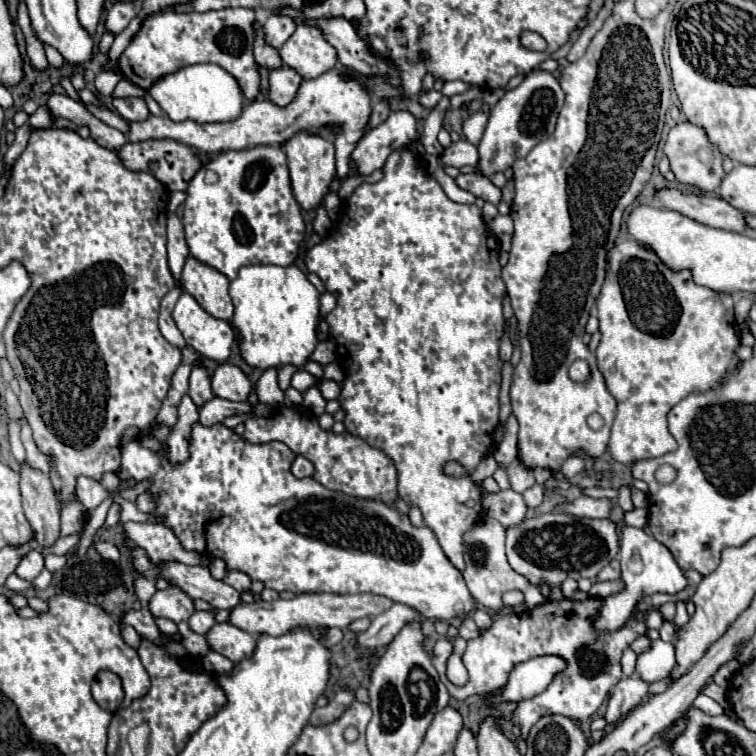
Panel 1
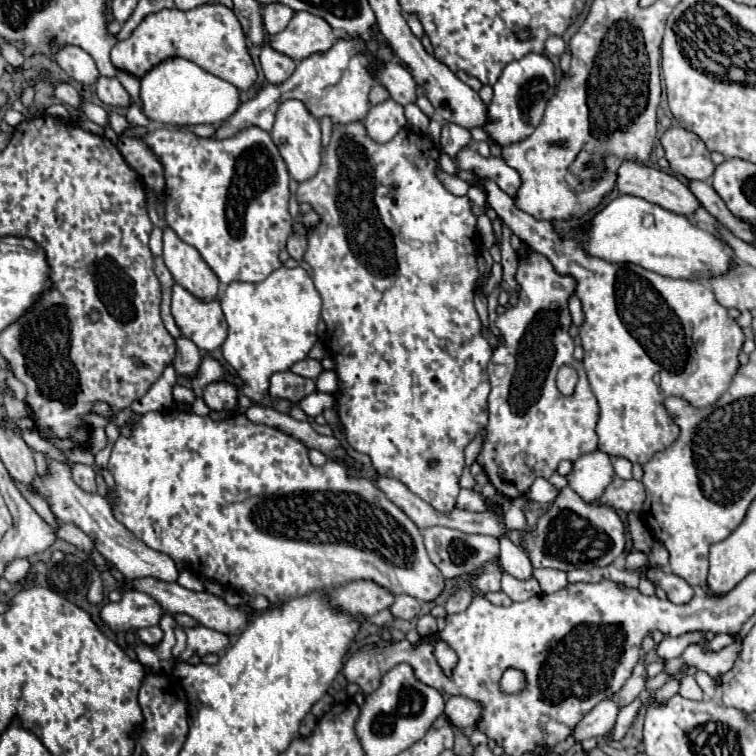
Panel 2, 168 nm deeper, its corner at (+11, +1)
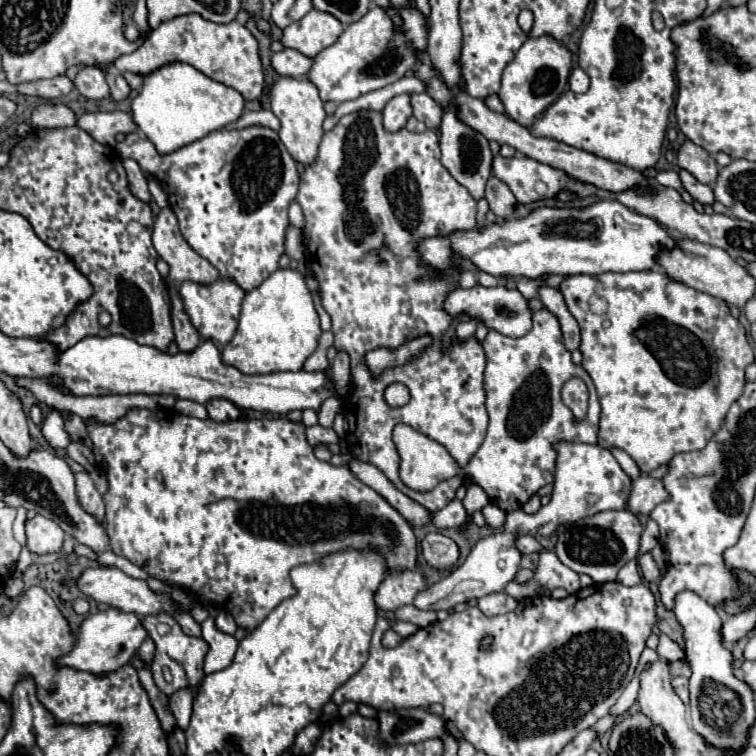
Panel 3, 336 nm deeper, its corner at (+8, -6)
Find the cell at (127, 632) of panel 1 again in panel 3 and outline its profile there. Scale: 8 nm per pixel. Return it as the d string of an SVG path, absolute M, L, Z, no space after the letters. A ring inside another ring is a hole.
M157 614L157 616L145 616L143 618L143 626L147 628L149 636L153 638L157 650L155 650L155 658L153 658L153 666L151 666L151 672L153 672L153 680L157 684L157 688L161 692L165 692L167 696L171 696L175 690L183 688L183 686L197 686L203 678L203 660L205 660L205 654L209 650L209 644L203 640L203 638L193 638L193 636L187 636L181 626L175 622L173 616L169 614ZM159 622L165 622L171 626L171 632L165 634L165 636L159 636L157 634L157 624ZM163 666L169 666L171 674L173 674L173 680L171 682L165 682L163 678Z

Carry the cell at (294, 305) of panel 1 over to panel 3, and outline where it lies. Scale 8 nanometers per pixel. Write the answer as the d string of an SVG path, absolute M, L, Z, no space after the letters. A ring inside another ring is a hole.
M275 270L259 288L245 294L241 302L241 314L239 314L239 326L233 336L233 340L223 348L221 356L223 362L229 366L235 366L243 374L271 374L281 370L301 370L303 362L315 352L317 342L321 336L319 326L319 314L313 304L311 290L305 284L305 276L299 270Z

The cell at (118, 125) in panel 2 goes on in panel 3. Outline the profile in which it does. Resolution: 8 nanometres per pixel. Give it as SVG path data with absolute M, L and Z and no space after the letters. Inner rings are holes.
M251 126L251 128L243 128L243 130L219 130L219 132L207 134L207 136L201 138L201 140L195 140L195 142L183 146L183 148L171 152L171 154L159 154L159 152L155 150L153 142L147 140L143 134L139 134L139 132L129 132L129 134L125 134L125 140L115 146L115 150L117 150L123 158L133 158L141 168L145 168L145 172L149 172L151 176L155 176L155 178L159 180L161 188L165 190L165 194L167 194L167 198L169 198L169 206L171 206L171 210L175 212L175 216L177 216L177 220L179 220L179 230L181 230L183 238L189 242L189 246L191 246L197 254L201 254L203 258L207 258L207 260L219 270L221 278L225 278L225 280L235 280L235 284L237 284L241 290L249 292L251 288L257 288L263 280L267 280L267 276L271 276L271 272L277 270L279 258L285 254L285 234L287 234L287 228L291 226L291 224L289 224L289 218L287 218L287 208L289 208L289 204L291 204L291 202L295 200L295 196L297 196L297 164L295 164L295 160L289 156L287 148L281 144L277 132L273 132L271 128L263 128L263 126Z

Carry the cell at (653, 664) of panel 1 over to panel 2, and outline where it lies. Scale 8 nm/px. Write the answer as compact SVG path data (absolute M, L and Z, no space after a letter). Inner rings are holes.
M694 631L694 633L686 633L680 637L664 637L658 645L658 655L662 659L674 659L680 657L680 653L690 645L690 643L700 643L706 637L704 631Z

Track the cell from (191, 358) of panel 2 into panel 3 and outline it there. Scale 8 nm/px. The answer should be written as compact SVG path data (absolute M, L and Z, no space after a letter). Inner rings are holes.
M171 288L171 300L173 300L171 318L173 318L173 328L175 328L175 342L177 342L177 346L179 346L181 352L191 352L191 348L197 348L199 342L201 342L199 334L193 328L193 324L189 322L187 314L183 312L181 300L179 300L175 288Z

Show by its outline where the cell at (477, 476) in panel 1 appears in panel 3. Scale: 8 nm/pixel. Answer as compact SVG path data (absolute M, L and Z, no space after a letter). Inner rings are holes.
M452 500L443 510L433 514L433 524L437 528L455 528L467 522L467 510L460 500Z

